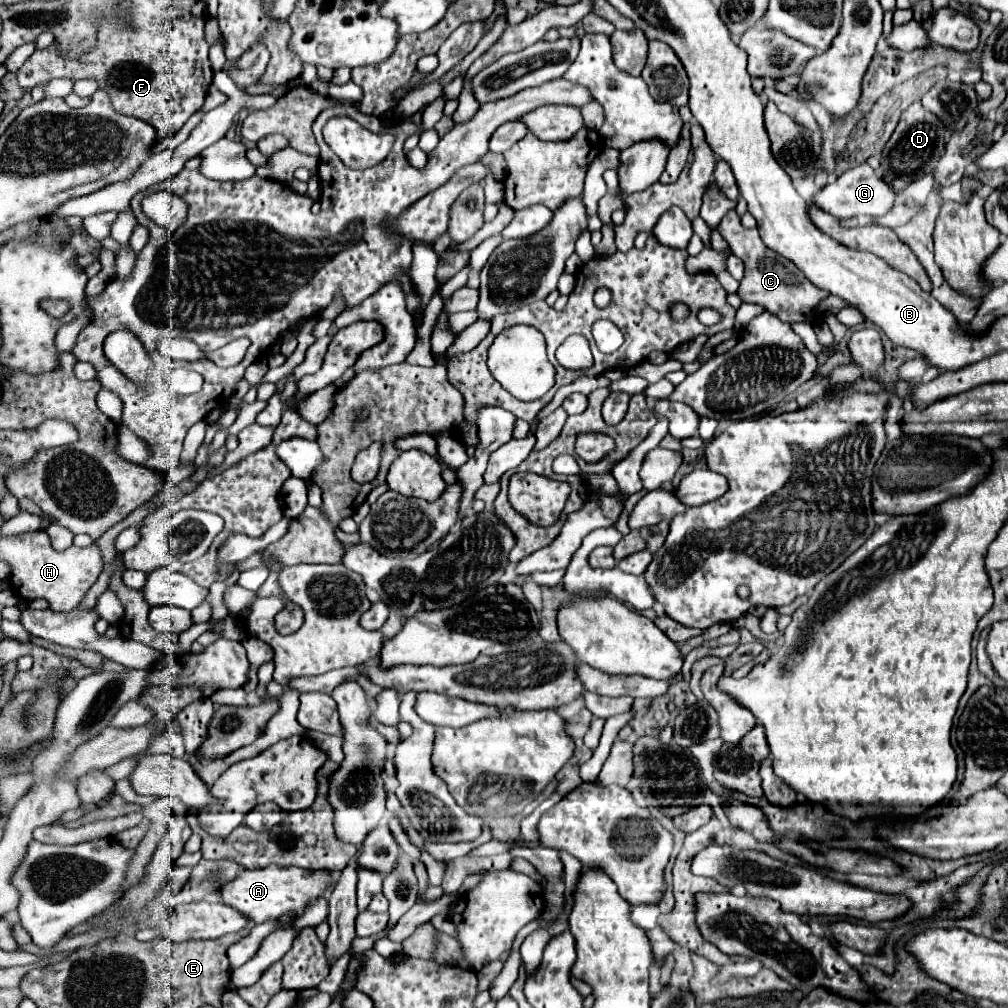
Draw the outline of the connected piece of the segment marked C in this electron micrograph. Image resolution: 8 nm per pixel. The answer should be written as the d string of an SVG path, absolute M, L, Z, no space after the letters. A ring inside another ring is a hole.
M730 211L716 229L724 237L724 241L730 245L732 253L744 261L746 273L744 273L744 279L740 281L740 289L738 289L738 295L742 297L744 303L764 305L770 313L774 313L784 323L810 323L810 325L818 323L818 317L816 317L818 305L820 305L820 301L824 301L830 295L828 291L820 291L818 287L812 287L812 283L806 279L806 275L792 261L788 261L782 255L776 255L776 251L768 249L762 243L758 229L742 227L736 211Z

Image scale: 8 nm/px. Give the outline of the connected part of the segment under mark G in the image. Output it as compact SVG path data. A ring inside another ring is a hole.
M868 163L848 169L834 183L826 185L824 189L820 189L814 195L814 205L818 205L820 209L828 211L830 215L834 215L838 219L850 219L850 217L860 217L860 215L880 217L892 209L894 201L896 201L894 189L888 183L884 183L884 177L880 175L880 171L872 169Z

